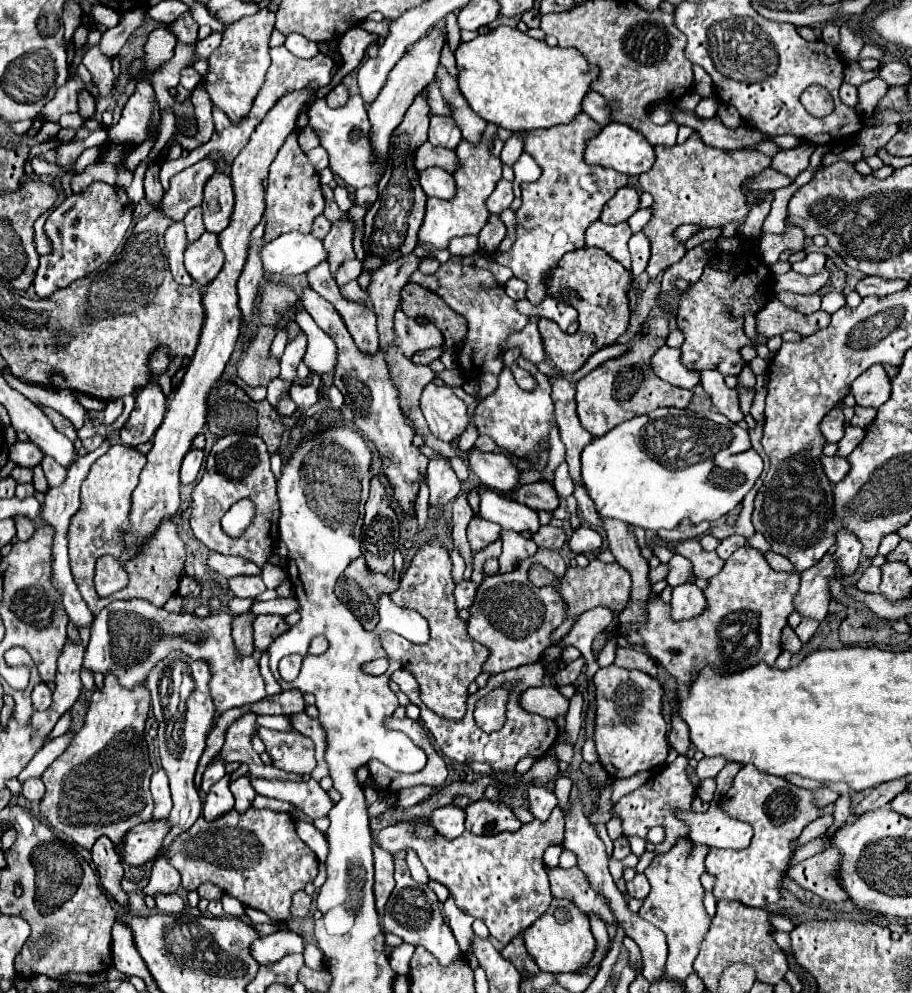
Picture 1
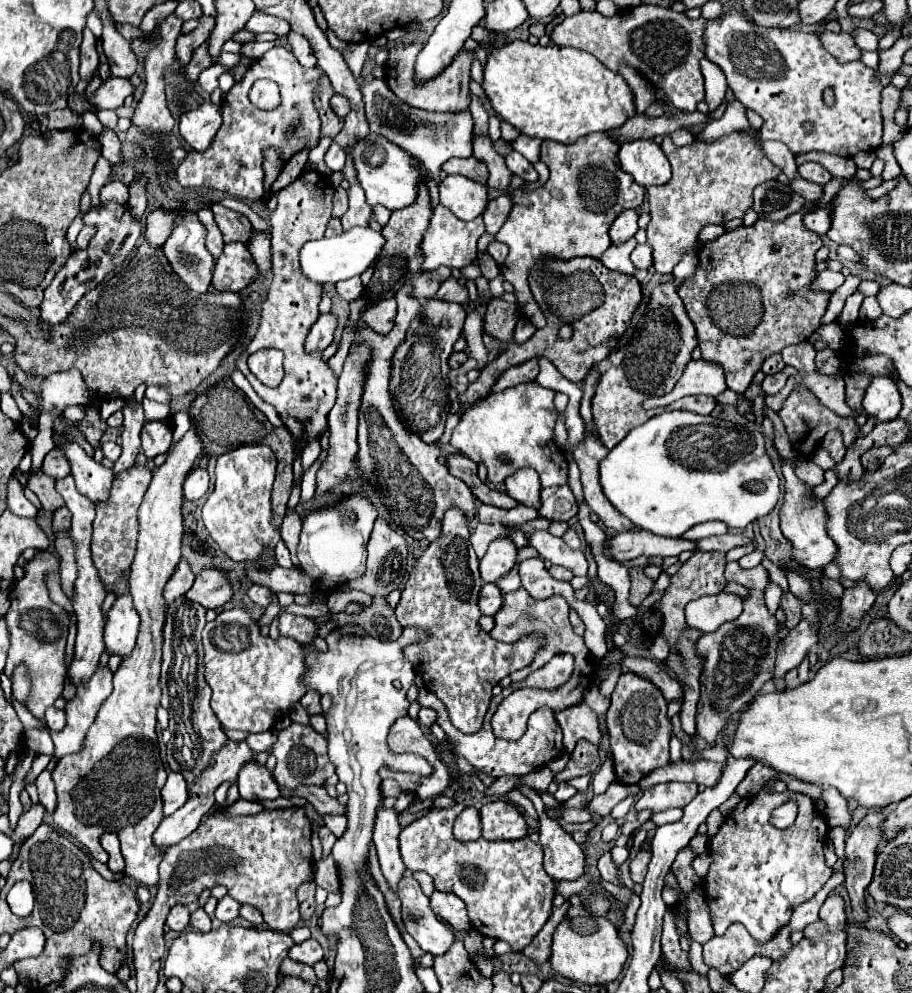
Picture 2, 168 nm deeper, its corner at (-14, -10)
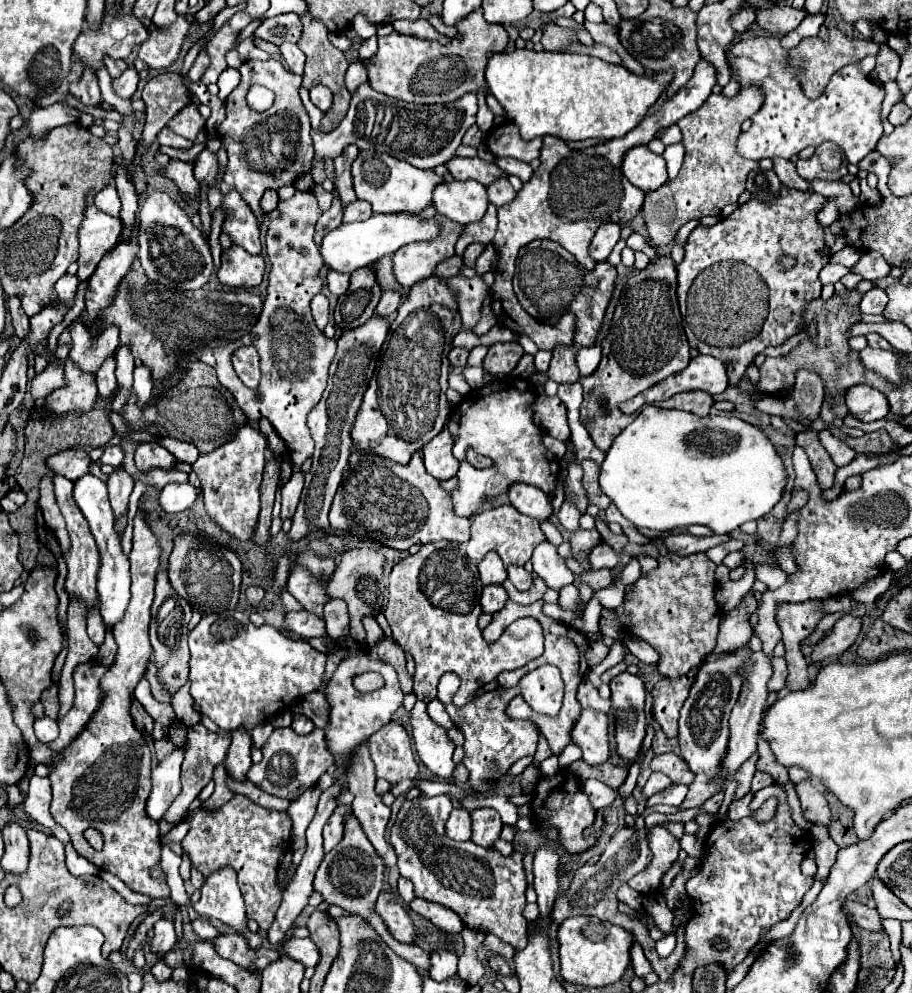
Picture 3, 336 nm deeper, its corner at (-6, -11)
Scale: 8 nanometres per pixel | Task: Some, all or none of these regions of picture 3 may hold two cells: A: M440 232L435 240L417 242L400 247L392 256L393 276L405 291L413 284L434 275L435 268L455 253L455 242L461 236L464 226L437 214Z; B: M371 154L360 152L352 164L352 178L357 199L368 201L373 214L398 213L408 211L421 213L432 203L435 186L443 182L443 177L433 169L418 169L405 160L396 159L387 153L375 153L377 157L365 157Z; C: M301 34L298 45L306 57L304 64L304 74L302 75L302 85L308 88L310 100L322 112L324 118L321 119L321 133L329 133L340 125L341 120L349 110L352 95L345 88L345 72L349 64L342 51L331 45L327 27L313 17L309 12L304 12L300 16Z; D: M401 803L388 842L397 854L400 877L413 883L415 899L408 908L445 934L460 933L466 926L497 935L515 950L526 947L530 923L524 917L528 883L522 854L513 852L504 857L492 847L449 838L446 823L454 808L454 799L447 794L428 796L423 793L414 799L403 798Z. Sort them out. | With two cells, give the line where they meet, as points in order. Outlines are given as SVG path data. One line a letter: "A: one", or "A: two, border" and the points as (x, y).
A: one
B: one
C: two, border (308, 88), (319, 83), (324, 84), (331, 92), (332, 102), (324, 112)
D: two, border (415, 897), (419, 896), (424, 900), (450, 908), (464, 925)

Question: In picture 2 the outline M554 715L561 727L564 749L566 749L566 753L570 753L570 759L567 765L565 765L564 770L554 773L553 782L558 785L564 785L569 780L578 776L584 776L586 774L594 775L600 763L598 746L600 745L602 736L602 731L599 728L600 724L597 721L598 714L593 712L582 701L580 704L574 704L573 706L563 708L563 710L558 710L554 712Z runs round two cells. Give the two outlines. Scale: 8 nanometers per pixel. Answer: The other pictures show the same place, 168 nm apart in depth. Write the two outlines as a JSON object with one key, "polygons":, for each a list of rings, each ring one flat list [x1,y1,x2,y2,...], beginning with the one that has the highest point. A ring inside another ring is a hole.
{"polygons":[[[583,701,558,710,554,715,561,727,566,753,573,752,575,745,580,741,592,742,595,747,600,745,602,731,597,721,598,714]],[[577,742,573,752,570,752,570,759,564,770,554,773,553,782,558,785,564,785,578,776,594,775,598,770,599,758,598,747,595,747,592,742]]]}

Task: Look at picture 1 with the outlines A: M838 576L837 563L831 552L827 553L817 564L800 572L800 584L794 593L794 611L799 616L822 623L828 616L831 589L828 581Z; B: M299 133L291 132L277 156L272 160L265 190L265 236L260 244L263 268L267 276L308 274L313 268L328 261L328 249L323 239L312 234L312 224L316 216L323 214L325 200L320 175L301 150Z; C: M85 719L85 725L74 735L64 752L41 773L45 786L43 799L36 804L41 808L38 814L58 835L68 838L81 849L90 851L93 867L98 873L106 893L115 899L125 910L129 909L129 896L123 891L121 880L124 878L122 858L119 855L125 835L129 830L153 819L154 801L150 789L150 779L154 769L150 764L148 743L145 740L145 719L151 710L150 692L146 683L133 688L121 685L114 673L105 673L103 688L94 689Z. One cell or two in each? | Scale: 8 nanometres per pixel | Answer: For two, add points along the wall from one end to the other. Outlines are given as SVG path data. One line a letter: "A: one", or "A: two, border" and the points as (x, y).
A: one
B: two, border (311, 231), (304, 232), (294, 229), (261, 243)
C: two, border (90, 851), (92, 844), (100, 836), (104, 835), (118, 852)

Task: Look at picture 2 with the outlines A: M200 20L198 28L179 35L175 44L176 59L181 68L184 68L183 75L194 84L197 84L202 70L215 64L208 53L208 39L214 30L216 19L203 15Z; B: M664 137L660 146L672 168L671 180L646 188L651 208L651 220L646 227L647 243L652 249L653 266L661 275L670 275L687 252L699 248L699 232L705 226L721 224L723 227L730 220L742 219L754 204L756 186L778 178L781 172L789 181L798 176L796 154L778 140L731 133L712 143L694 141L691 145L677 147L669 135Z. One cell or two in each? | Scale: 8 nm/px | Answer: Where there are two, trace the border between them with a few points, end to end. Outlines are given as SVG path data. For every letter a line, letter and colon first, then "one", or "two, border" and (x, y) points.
A: two, border (207, 41), (199, 45), (192, 52), (184, 69)
B: two, border (758, 139), (757, 143), (762, 153), (782, 171)

